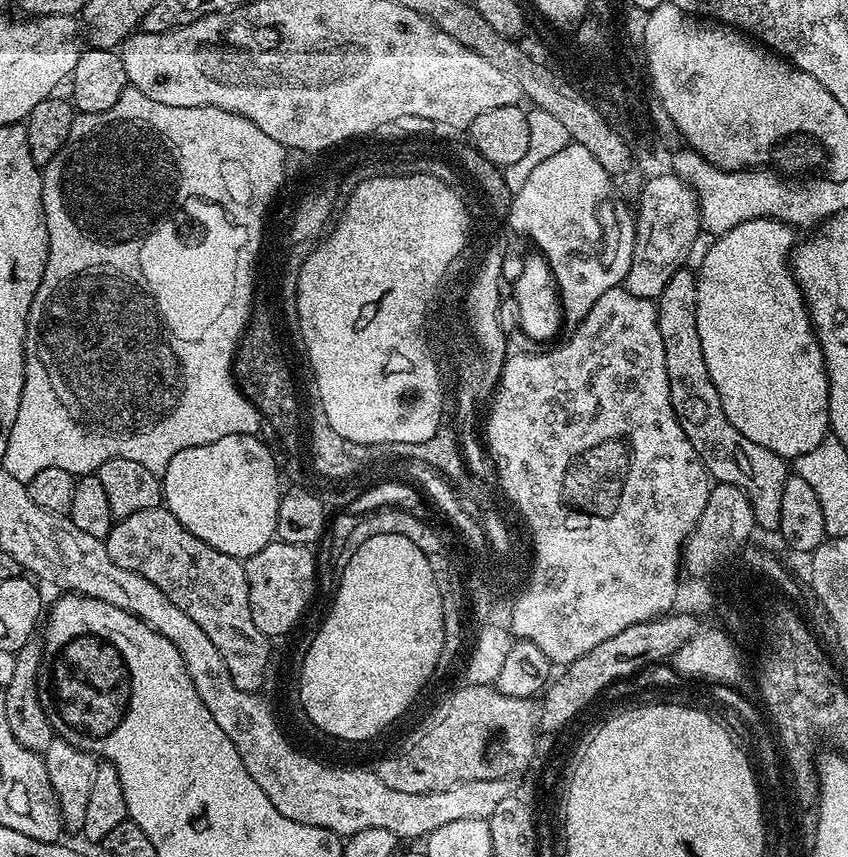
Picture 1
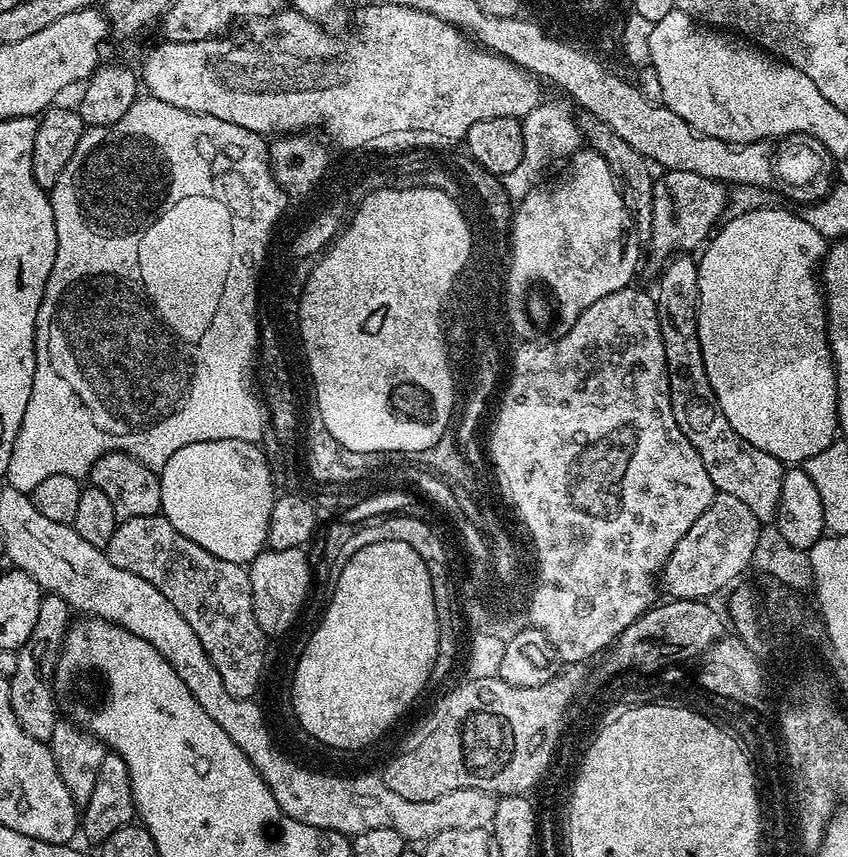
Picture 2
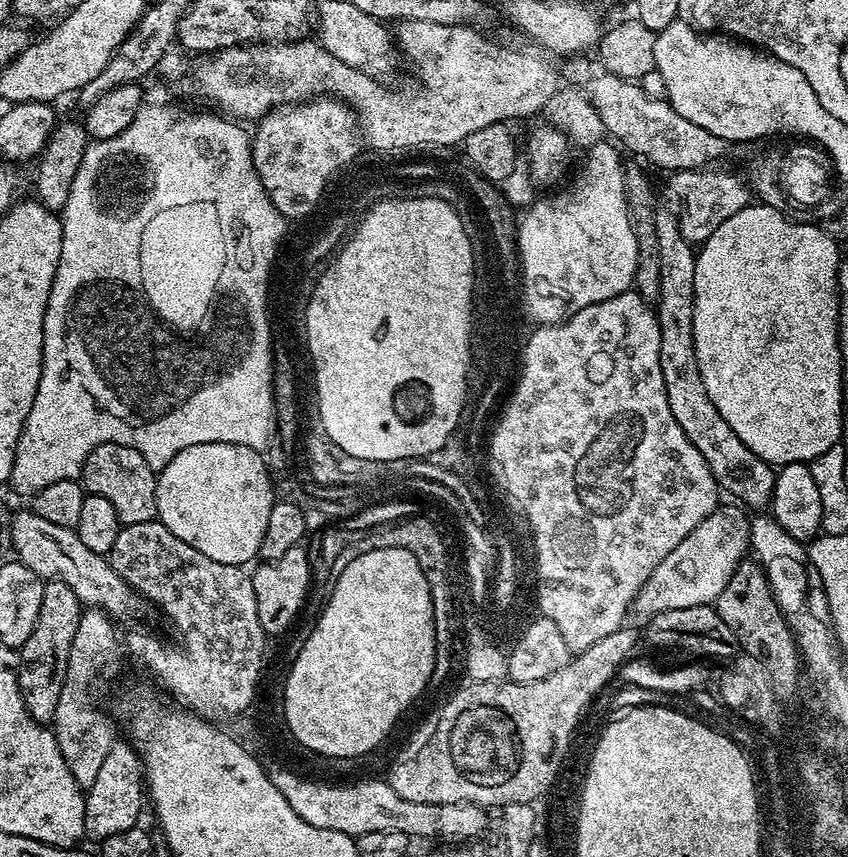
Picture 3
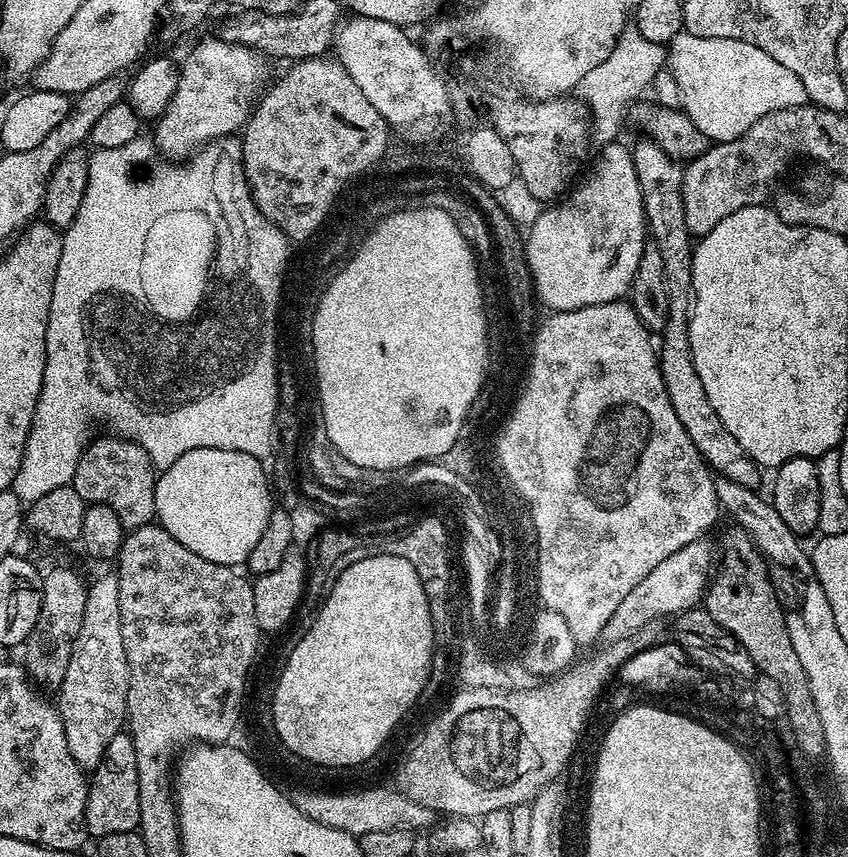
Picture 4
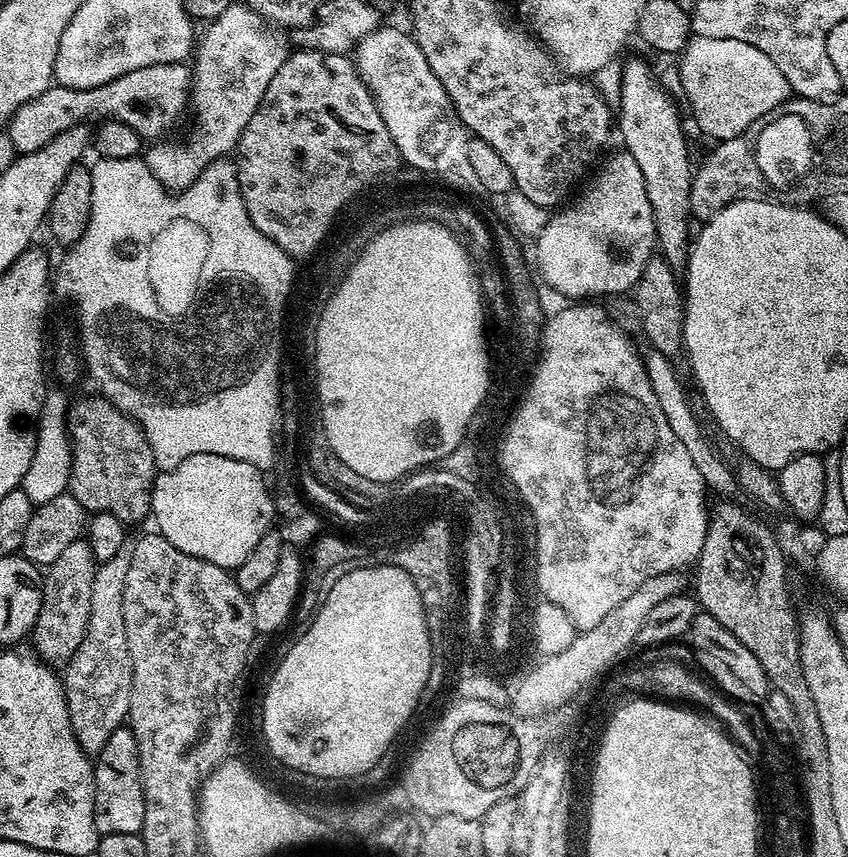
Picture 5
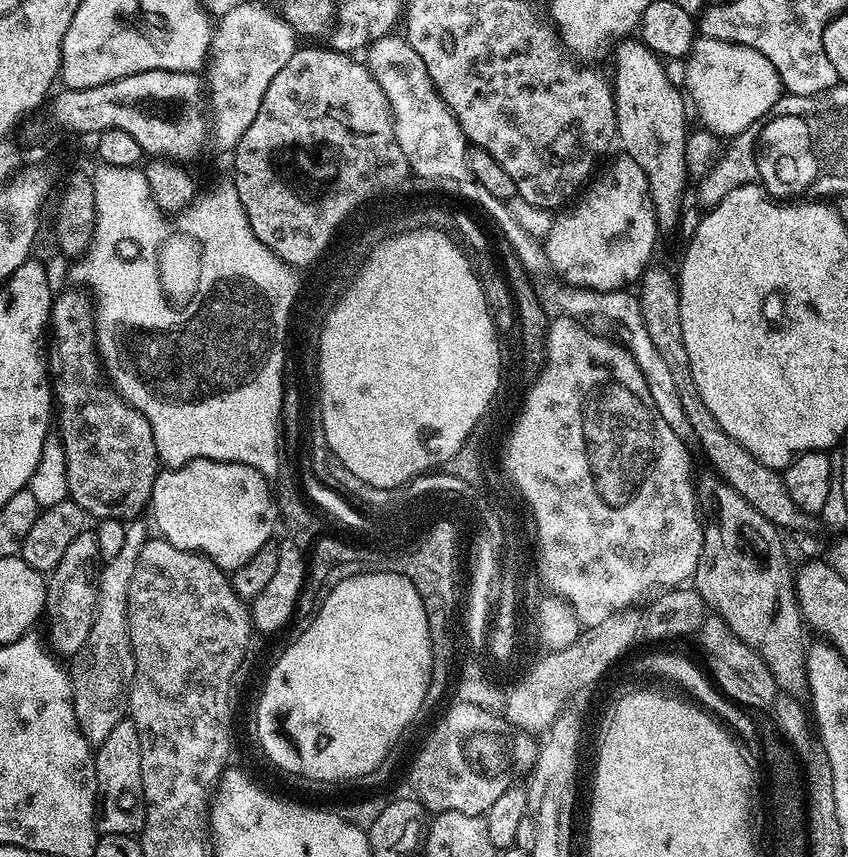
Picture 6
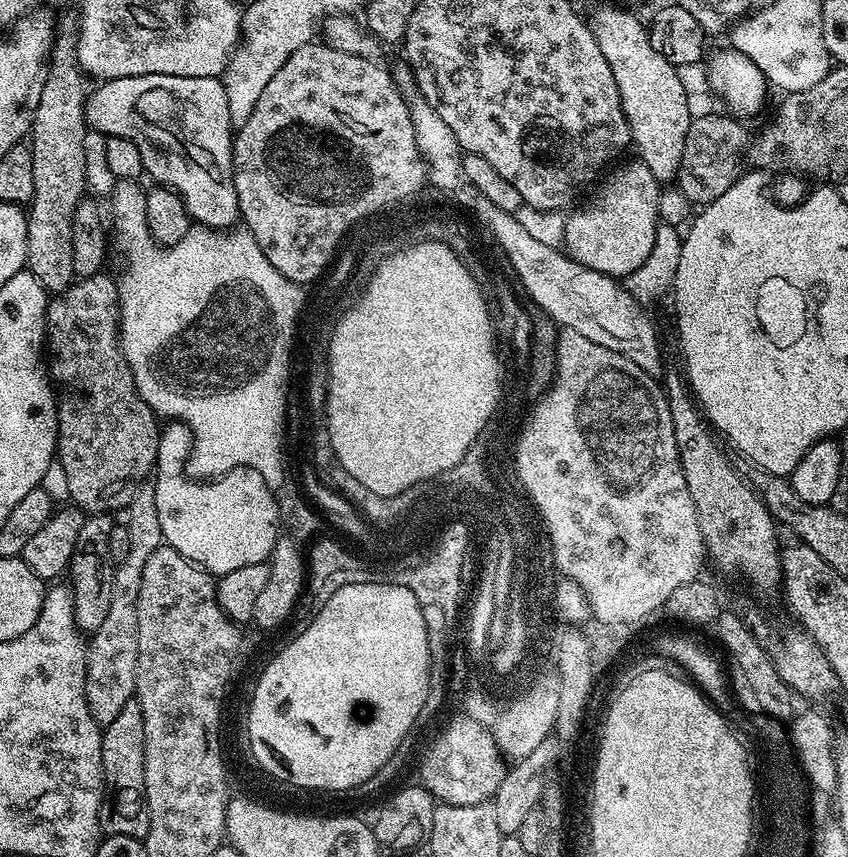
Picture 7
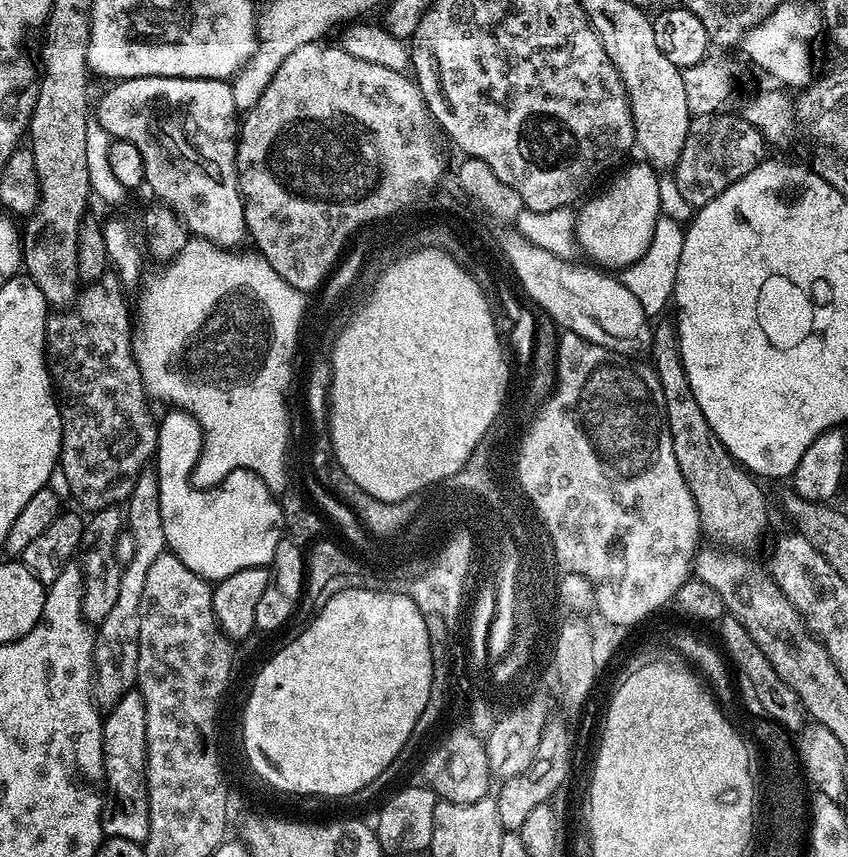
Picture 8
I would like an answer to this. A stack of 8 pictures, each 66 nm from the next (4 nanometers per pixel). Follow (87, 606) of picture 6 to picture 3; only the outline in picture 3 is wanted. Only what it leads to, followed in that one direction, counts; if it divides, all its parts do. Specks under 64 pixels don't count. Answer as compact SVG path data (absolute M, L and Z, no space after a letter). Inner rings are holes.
M50 580L45 583L42 610L38 610L38 622L34 622L30 638L26 638L26 642L18 649L20 667L16 672L22 702L38 724L51 725L54 718L54 706L58 706L58 697L62 694L70 646L74 642L74 630L78 630L81 611L80 599L74 594L74 590L70 590L70 586L66 586L66 582Z

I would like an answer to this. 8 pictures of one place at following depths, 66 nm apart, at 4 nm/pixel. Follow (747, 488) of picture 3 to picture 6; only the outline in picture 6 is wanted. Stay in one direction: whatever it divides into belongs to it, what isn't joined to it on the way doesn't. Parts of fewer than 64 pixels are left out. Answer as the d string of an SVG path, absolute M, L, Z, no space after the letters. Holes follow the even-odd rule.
M624 38L619 41L620 44L616 48L616 80L614 76L614 91L616 93L616 135L618 137L618 144L621 148L623 155L628 156L634 162L638 162L638 166L642 166L642 174L646 174L646 182L648 183L648 193L652 199L652 207L656 210L656 227L661 233L668 232L676 223L680 220L680 207L684 204L684 191L688 188L690 183L690 177L686 170L686 138L690 131L690 125L688 125L688 116L684 113L684 100L686 104L686 96L683 91L680 92L676 89L674 81L668 77L668 72L664 69L665 61L661 57L657 56L656 53L649 50L644 45L644 41L639 38Z

